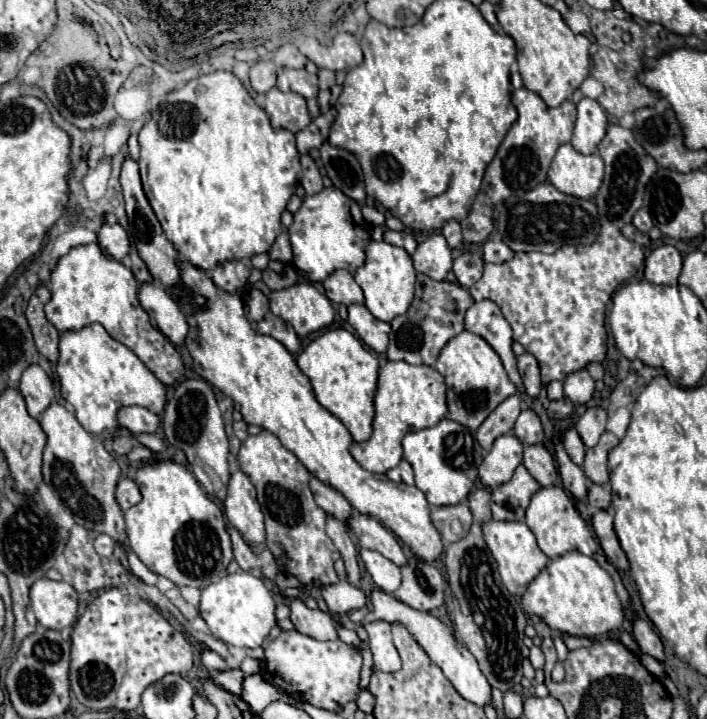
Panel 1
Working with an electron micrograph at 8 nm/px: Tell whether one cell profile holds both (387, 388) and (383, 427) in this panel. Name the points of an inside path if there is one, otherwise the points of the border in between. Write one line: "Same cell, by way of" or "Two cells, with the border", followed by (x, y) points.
Same cell, by way of (382, 408)

